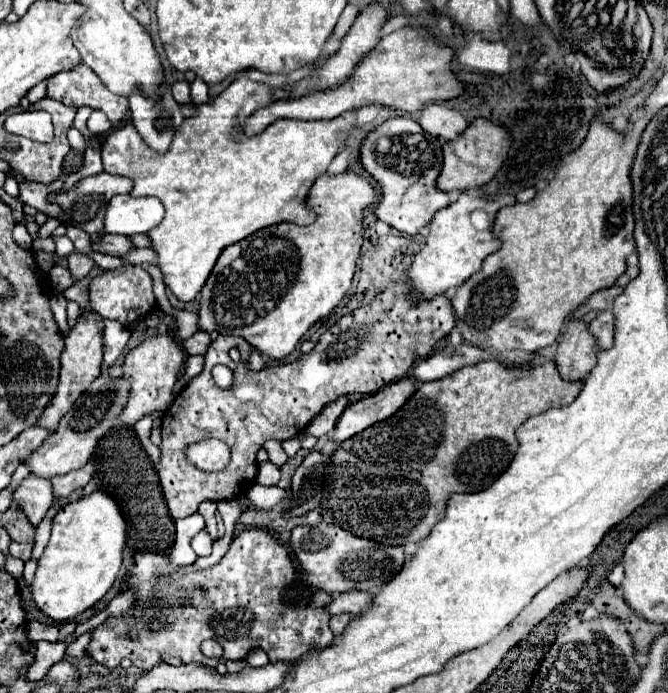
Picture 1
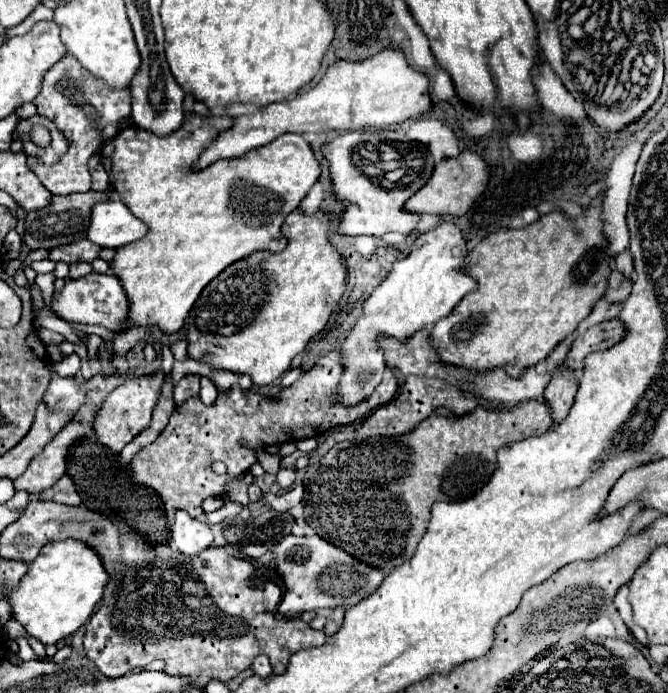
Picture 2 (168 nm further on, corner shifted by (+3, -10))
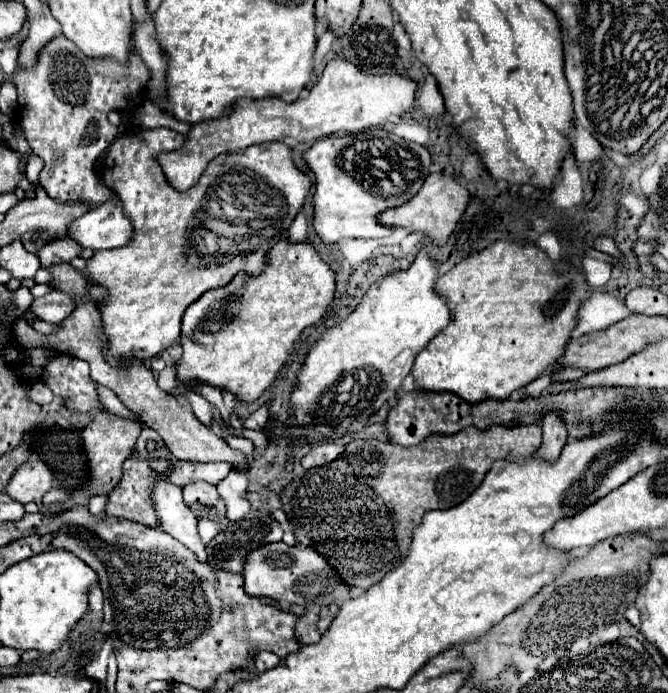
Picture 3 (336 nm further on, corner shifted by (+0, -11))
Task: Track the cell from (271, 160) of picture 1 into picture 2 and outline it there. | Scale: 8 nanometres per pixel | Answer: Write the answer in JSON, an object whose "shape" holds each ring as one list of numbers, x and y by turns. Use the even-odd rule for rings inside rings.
{"shape":[[188,113,184,121,172,135,168,137,156,137,136,125,122,129,112,141,106,141,102,145,100,157,102,165,106,167,110,175,110,185,120,195,122,203,140,217,150,229,144,239,138,239,134,243,128,243,126,247,120,247,116,257,112,259,112,269,116,277,120,277,124,291,130,299,130,323,132,325,152,325,160,327,164,333,176,333,182,329,194,301,202,293,202,289,230,263,260,251,282,251,288,243,288,239,282,235,282,223,284,217,300,205,300,201,306,197,310,187,320,177,320,161,316,159,310,143,298,135,298,133,284,133,278,139,274,139,270,145,258,147,256,155,254,151,248,151,234,159,222,159,218,163,208,165,206,169,196,171,194,161,198,161,200,153,208,147,210,141,216,139,216,135,228,131,232,127,232,117,228,113,224,115,210,115,200,117,196,113],[244,191,244,205,268,205,268,219,262,221,250,211,238,211,236,209,236,193]]}

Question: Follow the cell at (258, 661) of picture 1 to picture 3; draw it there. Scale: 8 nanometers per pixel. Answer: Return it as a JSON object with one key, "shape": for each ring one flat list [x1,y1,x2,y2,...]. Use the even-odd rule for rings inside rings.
{"shape":[[259,652,257,658,255,658,255,666,259,672,265,672,265,670,271,670,279,664,281,660,273,654,273,652]]}

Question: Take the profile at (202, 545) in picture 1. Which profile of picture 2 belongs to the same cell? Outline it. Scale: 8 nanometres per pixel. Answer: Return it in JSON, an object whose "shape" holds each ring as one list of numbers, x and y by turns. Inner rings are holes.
{"shape":[[178,511,176,523,170,533,170,541,178,547,180,553,194,557,212,545,212,531,206,523,192,519,184,511]]}

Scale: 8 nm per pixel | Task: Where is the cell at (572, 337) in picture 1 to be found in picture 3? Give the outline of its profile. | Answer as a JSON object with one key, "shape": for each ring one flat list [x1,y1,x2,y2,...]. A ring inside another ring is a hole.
{"shape":[[549,412,547,416,543,416,541,428,543,428,543,442,541,442,541,448,535,452,535,458,541,458,553,464,557,462,557,456,561,454,567,442,567,428,563,420,555,416,555,412]]}

